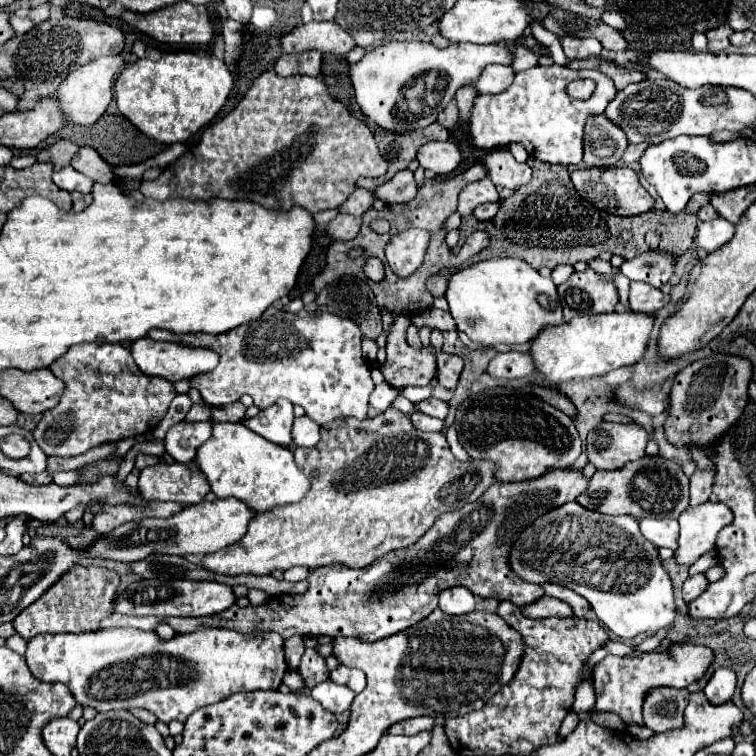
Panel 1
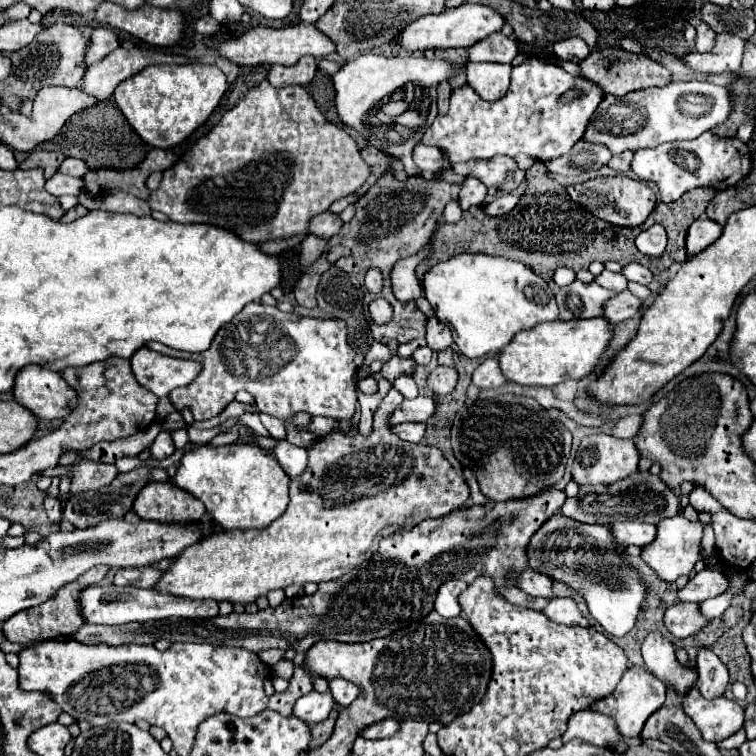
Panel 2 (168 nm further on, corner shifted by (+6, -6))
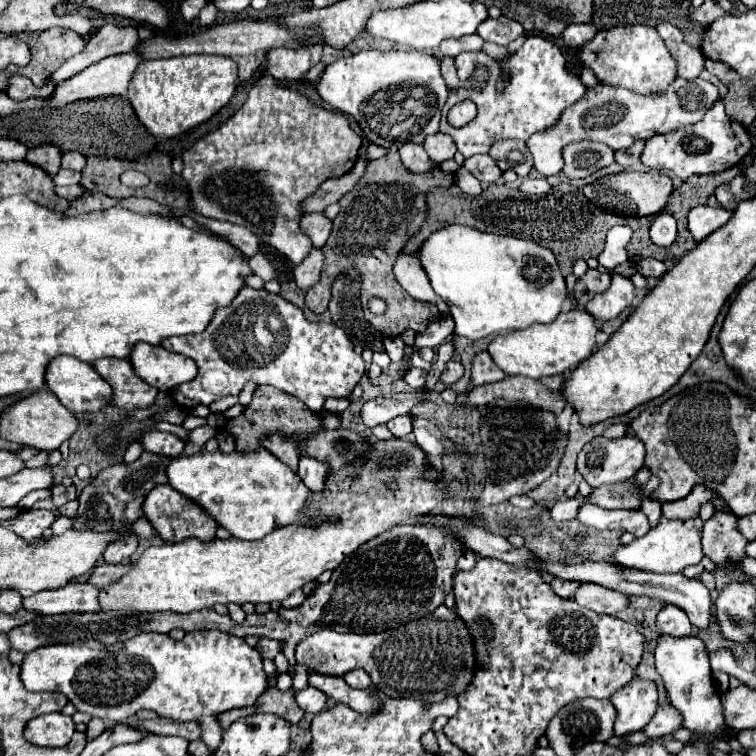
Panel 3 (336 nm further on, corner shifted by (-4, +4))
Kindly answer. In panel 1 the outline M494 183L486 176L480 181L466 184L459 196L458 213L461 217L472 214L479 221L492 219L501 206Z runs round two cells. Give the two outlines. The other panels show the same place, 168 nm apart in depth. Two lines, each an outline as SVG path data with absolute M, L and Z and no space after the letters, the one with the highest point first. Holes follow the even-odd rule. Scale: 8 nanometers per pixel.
M486 176L480 181L466 184L464 190L459 196L458 213L461 217L470 215L478 205L483 205L484 202L491 203L499 201L499 193L496 191L494 183Z
M500 200L491 203L484 202L483 205L476 206L471 214L479 221L490 220L496 215L496 213L498 213L500 206Z

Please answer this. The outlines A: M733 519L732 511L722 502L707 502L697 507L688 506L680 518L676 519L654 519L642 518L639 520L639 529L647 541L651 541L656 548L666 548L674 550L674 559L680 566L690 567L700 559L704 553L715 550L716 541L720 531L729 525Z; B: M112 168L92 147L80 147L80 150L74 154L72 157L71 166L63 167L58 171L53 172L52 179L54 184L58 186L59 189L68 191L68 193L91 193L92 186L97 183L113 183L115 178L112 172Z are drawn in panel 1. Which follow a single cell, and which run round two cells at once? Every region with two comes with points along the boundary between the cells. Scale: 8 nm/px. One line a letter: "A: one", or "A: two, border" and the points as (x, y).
A: two, border (677, 520), (678, 532), (675, 550)
B: two, border (70, 166), (73, 166), (95, 181)

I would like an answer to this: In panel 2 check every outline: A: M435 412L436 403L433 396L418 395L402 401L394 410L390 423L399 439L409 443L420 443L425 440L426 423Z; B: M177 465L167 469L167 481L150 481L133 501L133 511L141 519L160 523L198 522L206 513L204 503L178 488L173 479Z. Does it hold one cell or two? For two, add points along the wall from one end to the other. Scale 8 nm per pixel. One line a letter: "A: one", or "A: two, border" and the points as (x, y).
A: two, border (425, 424), (423, 422), (405, 421), (393, 426)
B: one

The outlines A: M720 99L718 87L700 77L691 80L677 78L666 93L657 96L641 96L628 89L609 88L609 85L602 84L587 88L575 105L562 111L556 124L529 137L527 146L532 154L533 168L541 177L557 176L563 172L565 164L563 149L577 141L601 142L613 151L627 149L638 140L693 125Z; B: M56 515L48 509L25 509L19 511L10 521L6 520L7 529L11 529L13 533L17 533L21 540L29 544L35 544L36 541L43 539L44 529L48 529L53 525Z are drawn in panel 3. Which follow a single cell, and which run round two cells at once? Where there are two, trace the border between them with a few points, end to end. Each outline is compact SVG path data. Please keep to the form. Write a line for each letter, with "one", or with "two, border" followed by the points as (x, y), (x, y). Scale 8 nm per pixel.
A: one
B: one

